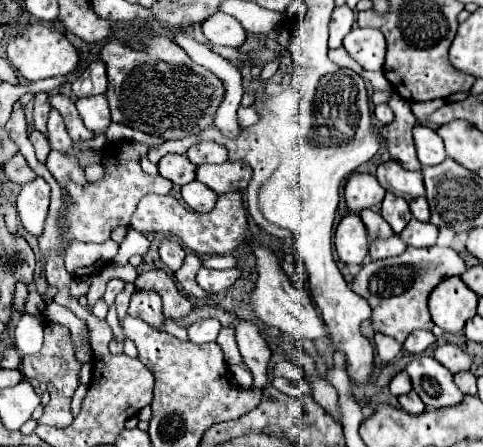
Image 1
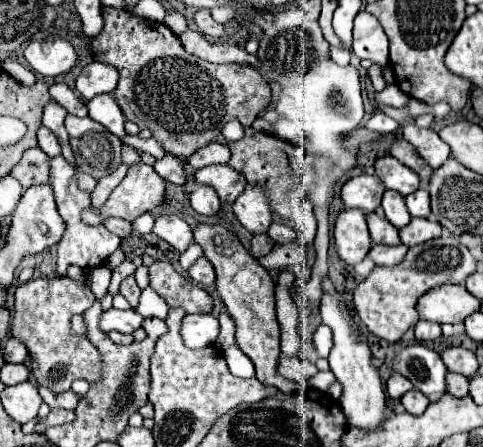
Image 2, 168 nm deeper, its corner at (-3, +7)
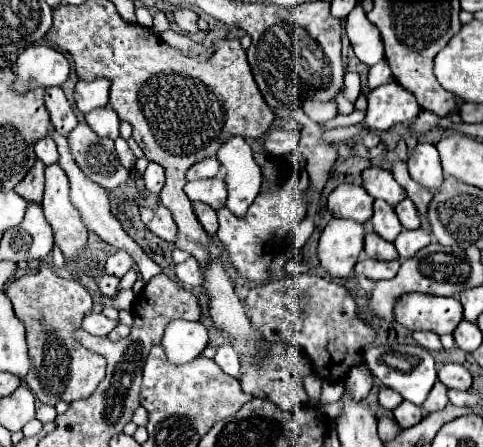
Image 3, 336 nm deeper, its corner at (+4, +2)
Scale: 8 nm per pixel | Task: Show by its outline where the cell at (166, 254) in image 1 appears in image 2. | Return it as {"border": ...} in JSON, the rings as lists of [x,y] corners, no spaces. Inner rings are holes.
{"border":[[[159,215],[155,219],[155,227],[153,233],[157,237],[161,237],[163,241],[167,241],[171,247],[175,247],[179,253],[183,253],[189,243],[193,241],[193,231],[191,227],[177,215]]]}

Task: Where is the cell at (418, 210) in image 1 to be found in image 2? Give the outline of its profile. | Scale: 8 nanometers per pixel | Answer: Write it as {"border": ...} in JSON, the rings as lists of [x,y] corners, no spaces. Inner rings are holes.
{"border":[[[419,189],[419,191],[411,193],[411,195],[407,195],[405,203],[407,203],[407,209],[409,209],[411,217],[429,217],[431,215],[429,191],[425,191],[425,189]]]}

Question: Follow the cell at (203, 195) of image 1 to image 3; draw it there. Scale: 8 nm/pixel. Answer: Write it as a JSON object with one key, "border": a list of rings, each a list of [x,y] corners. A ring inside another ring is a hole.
{"border":[[[196,202],[196,204],[194,204],[194,214],[198,216],[200,224],[204,226],[204,230],[206,230],[210,236],[214,236],[214,234],[218,232],[216,212],[214,212],[214,210],[212,210],[208,204],[200,204],[200,202]]]}

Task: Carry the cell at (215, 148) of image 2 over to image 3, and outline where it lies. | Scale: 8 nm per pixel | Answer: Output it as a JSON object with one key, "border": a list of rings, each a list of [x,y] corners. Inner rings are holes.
{"border":[[[212,156],[212,158],[204,158],[204,160],[196,162],[196,164],[188,170],[186,178],[188,178],[188,180],[214,178],[214,176],[218,174],[218,170],[220,170],[220,162],[218,162],[218,158],[216,158],[216,156]]]}

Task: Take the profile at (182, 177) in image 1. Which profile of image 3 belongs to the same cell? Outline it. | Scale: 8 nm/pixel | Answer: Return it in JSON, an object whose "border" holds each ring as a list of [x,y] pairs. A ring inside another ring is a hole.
{"border":[[[150,162],[146,172],[142,174],[142,180],[144,180],[144,186],[146,186],[148,192],[158,194],[162,190],[162,186],[164,186],[164,168],[160,164]]]}

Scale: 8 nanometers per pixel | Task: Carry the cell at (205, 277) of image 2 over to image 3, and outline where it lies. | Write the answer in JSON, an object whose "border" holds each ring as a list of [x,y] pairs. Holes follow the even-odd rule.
{"border":[[[188,258],[186,262],[176,264],[176,276],[186,286],[202,286],[204,284],[204,274],[202,274],[196,258]]]}

